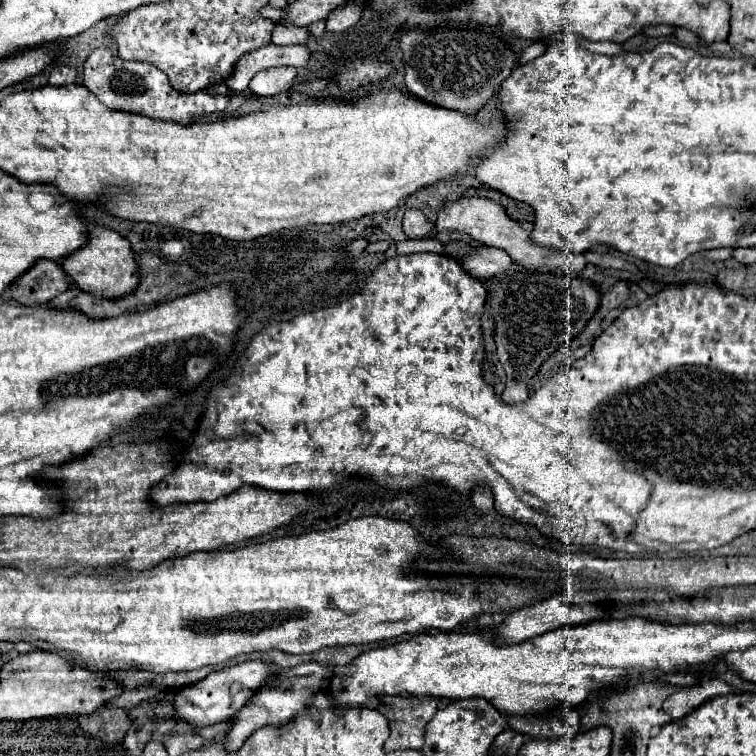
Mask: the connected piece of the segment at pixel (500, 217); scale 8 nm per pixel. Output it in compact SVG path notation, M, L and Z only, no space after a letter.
M459 198L459 200L445 200L437 212L437 222L435 222L435 228L441 232L441 230L447 230L447 232L465 232L469 234L473 240L477 242L483 242L487 246L495 246L495 248L503 248L509 252L509 256L519 262L519 264L525 264L525 266L535 266L535 268L541 268L541 266L549 266L549 268L555 268L555 266L563 266L571 272L579 272L587 260L583 254L567 254L567 252L557 252L557 250L551 250L551 248L541 248L541 246L535 246L529 242L529 232L531 232L533 224L531 222L515 222L507 216L505 208L499 204L499 202L493 202L489 198Z

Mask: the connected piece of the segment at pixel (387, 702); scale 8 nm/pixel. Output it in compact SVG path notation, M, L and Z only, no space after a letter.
M379 696L377 710L389 720L389 738L385 752L423 748L425 724L437 712L437 698L433 696Z

